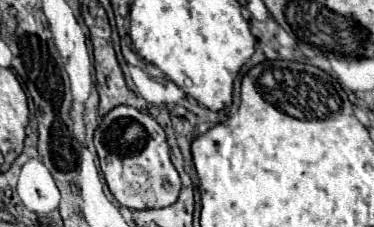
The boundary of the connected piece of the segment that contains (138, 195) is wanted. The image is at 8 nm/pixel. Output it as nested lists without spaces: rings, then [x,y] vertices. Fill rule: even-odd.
[[[118,105],[102,117],[102,123],[94,131],[94,145],[96,145],[100,169],[104,173],[108,189],[112,191],[112,195],[116,197],[116,201],[120,205],[130,207],[130,209],[162,209],[162,207],[176,203],[178,193],[180,193],[180,177],[170,161],[170,149],[166,143],[164,129],[158,125],[158,121],[154,117],[150,117],[148,113],[142,113],[134,107]],[[118,119],[140,123],[146,131],[146,137],[138,139],[134,145],[130,145],[126,149],[120,147],[116,141],[112,141],[112,135],[118,135],[118,131],[122,131],[122,127],[120,127],[112,133],[112,125],[118,127]]]

